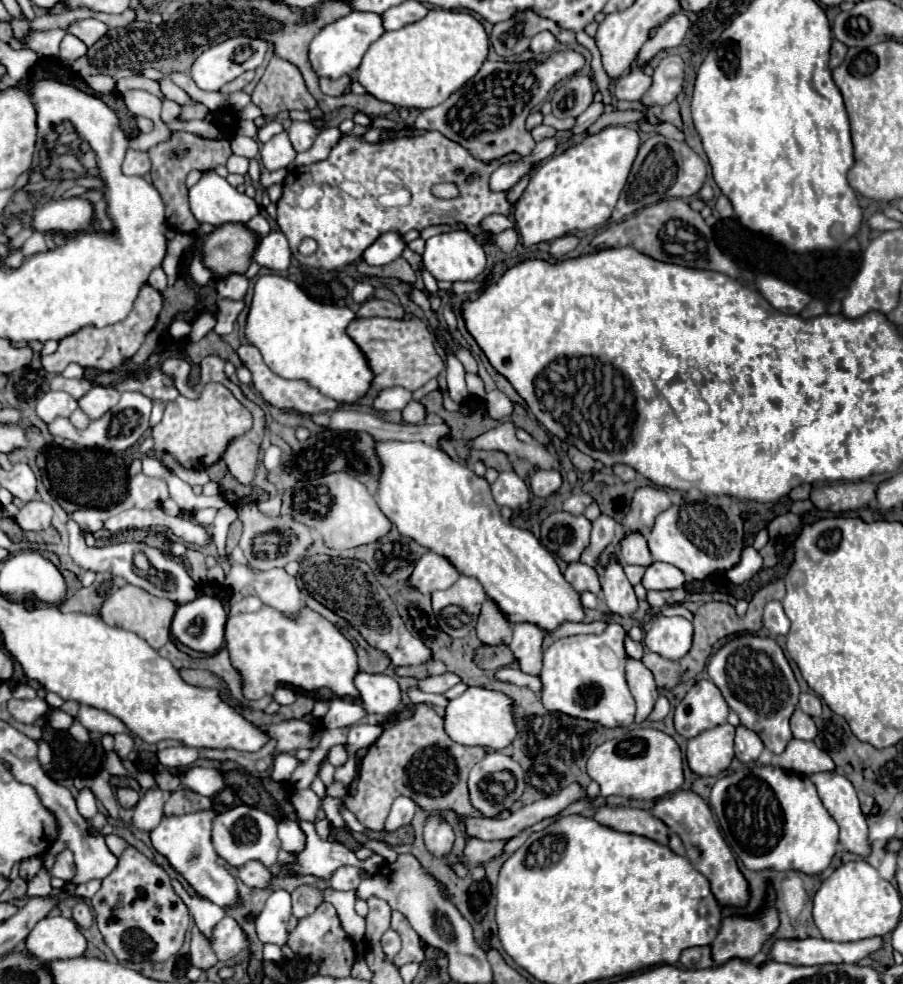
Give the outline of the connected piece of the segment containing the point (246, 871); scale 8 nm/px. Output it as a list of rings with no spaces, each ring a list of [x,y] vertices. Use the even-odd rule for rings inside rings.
[[[250,861],[238,869],[238,877],[248,887],[266,887],[272,881],[272,873],[258,861]]]

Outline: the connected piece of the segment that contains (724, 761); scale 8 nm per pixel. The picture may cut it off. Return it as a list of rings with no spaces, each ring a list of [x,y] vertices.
[[[724,723],[688,741],[686,759],[690,769],[702,777],[716,777],[734,759],[734,727]]]

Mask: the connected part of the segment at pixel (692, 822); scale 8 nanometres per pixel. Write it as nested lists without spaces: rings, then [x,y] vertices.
[[[680,789],[676,793],[664,795],[664,797],[654,801],[652,815],[656,815],[656,819],[666,823],[666,827],[672,833],[682,837],[684,847],[686,847],[686,857],[710,881],[712,893],[714,893],[714,897],[718,899],[720,905],[732,905],[732,907],[744,907],[746,905],[746,901],[748,901],[748,881],[738,871],[736,859],[734,859],[730,847],[726,845],[708,803],[698,793]]]

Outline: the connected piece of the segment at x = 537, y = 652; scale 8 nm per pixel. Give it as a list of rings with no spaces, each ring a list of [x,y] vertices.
[[[532,623],[514,625],[514,639],[510,643],[510,651],[514,653],[520,671],[524,671],[526,675],[540,675],[544,635],[546,633]]]

